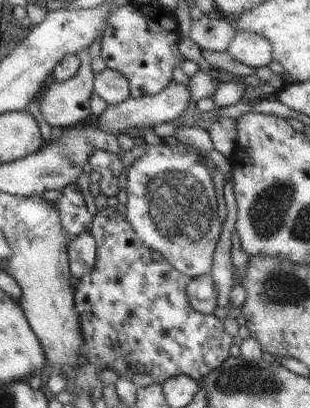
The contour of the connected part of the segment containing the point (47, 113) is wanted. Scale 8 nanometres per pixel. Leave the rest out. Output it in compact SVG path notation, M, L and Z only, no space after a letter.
M88 49L78 53L81 65L71 79L49 82L41 92L40 109L47 124L54 127L75 125L91 115L90 99L94 92L92 59Z

